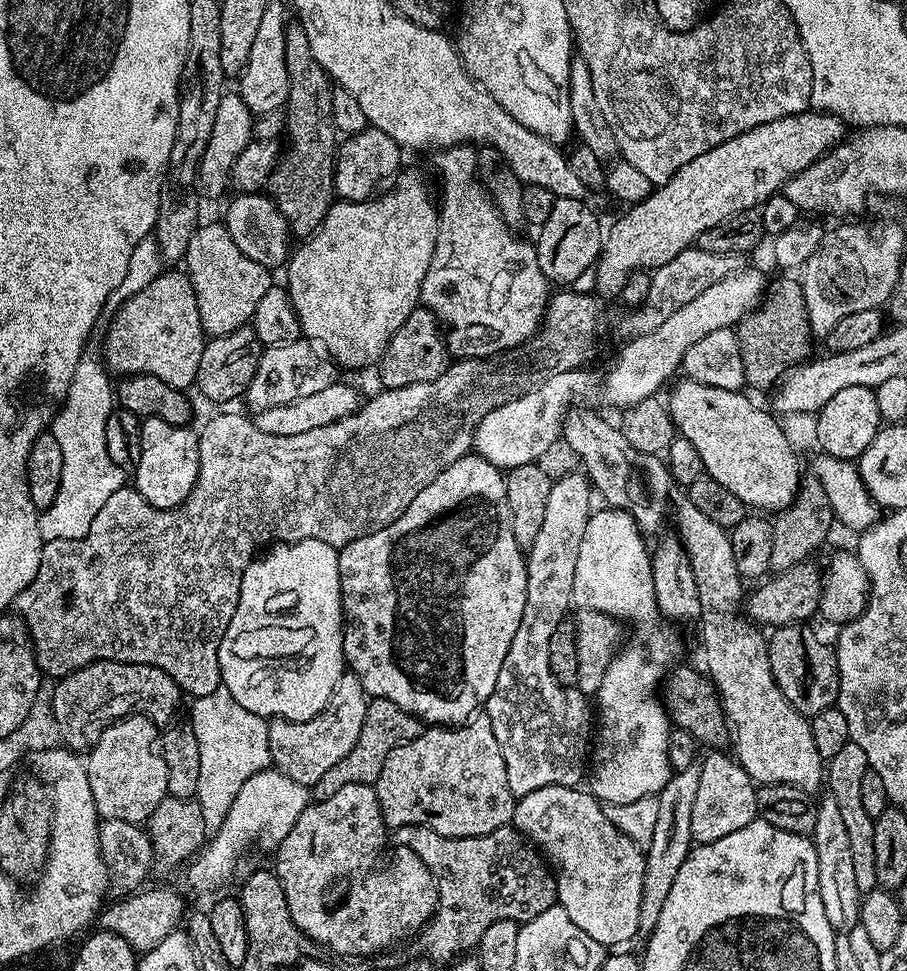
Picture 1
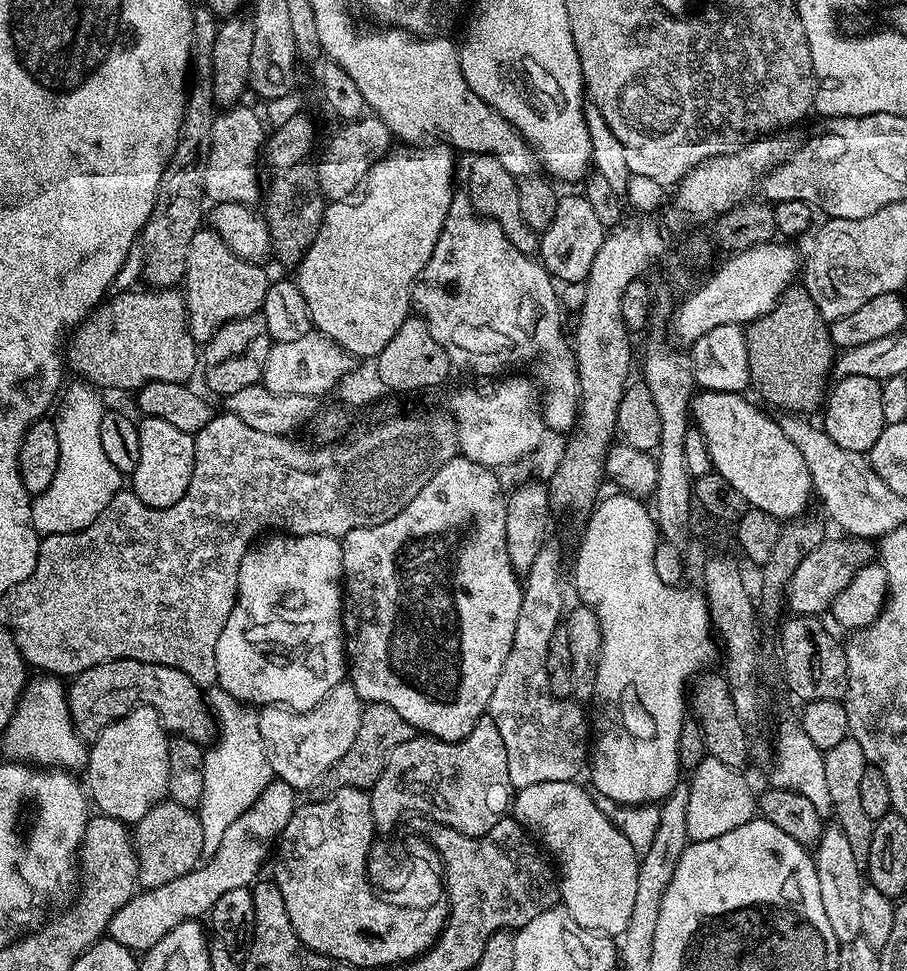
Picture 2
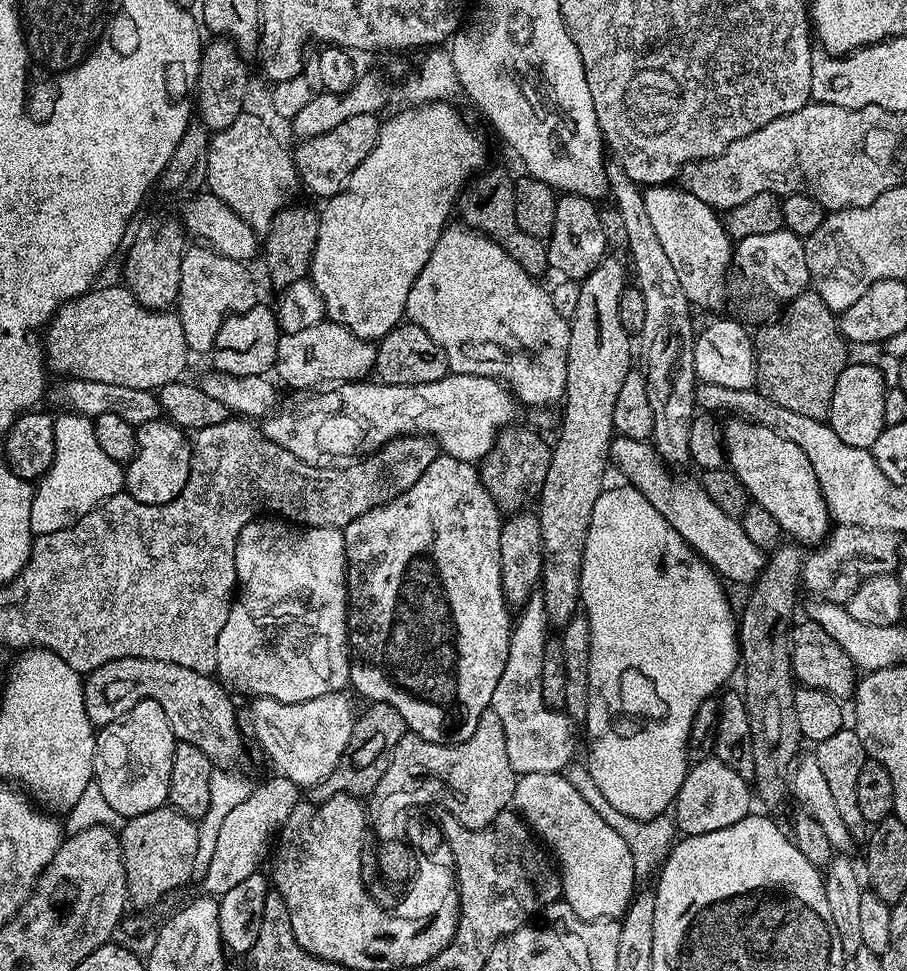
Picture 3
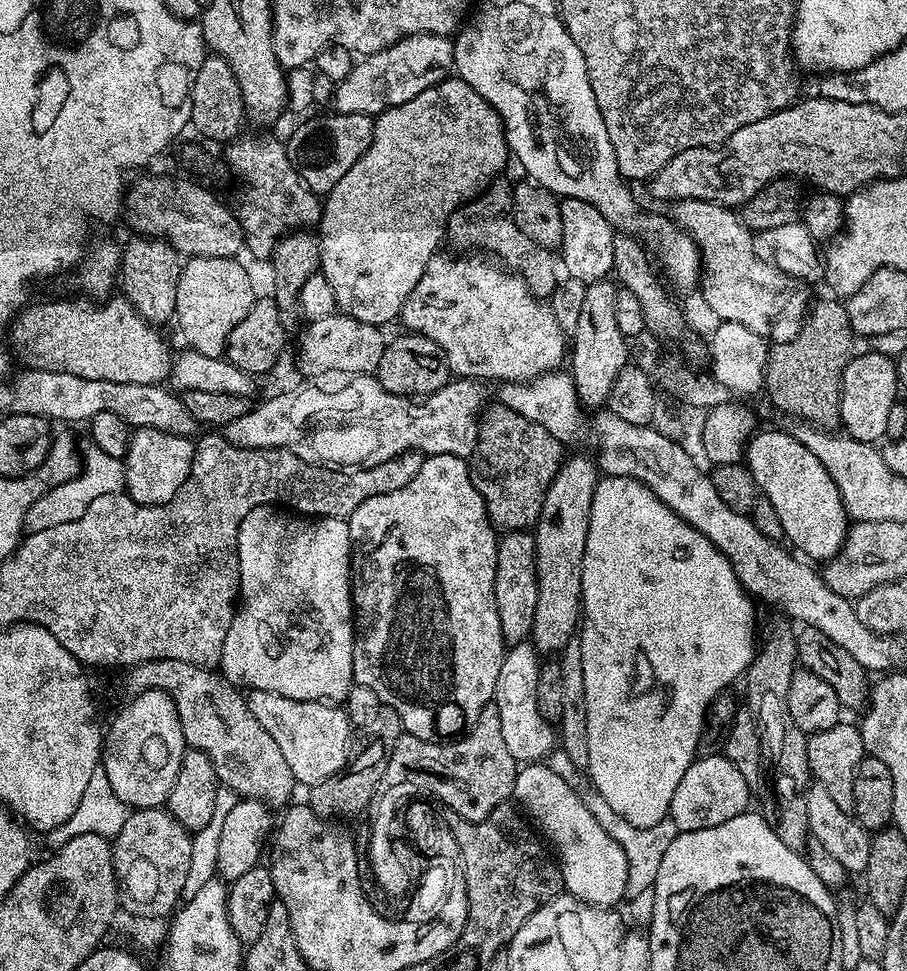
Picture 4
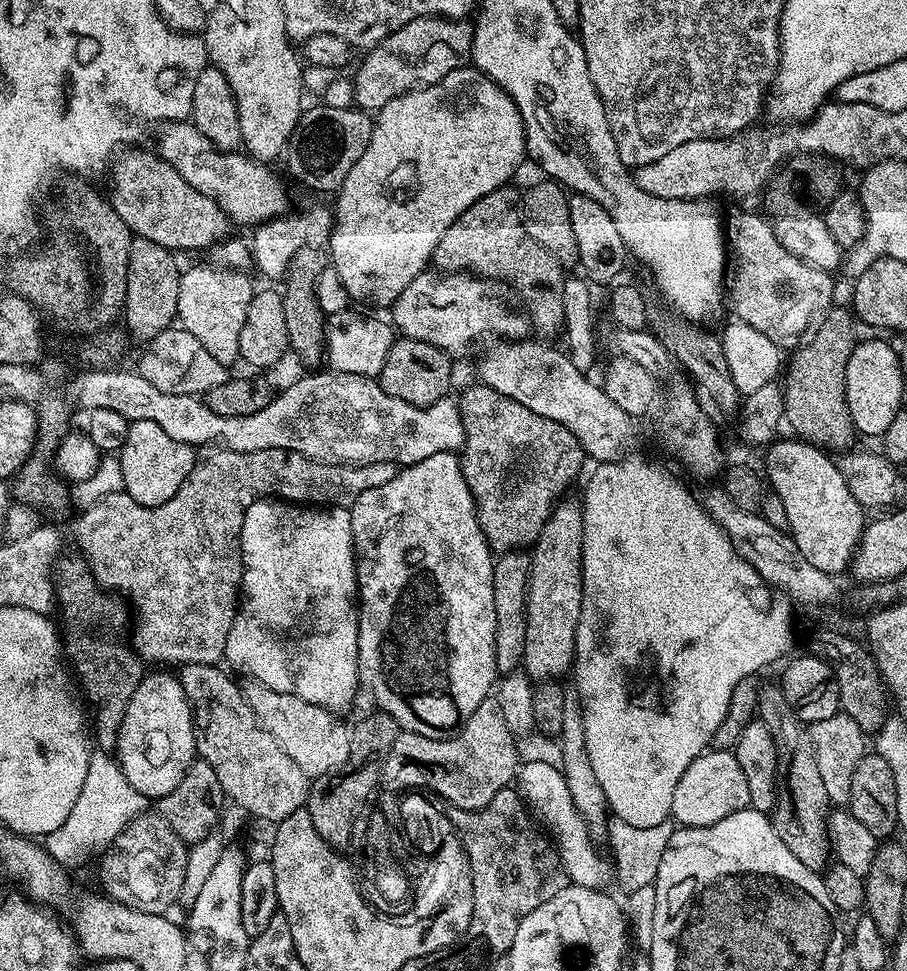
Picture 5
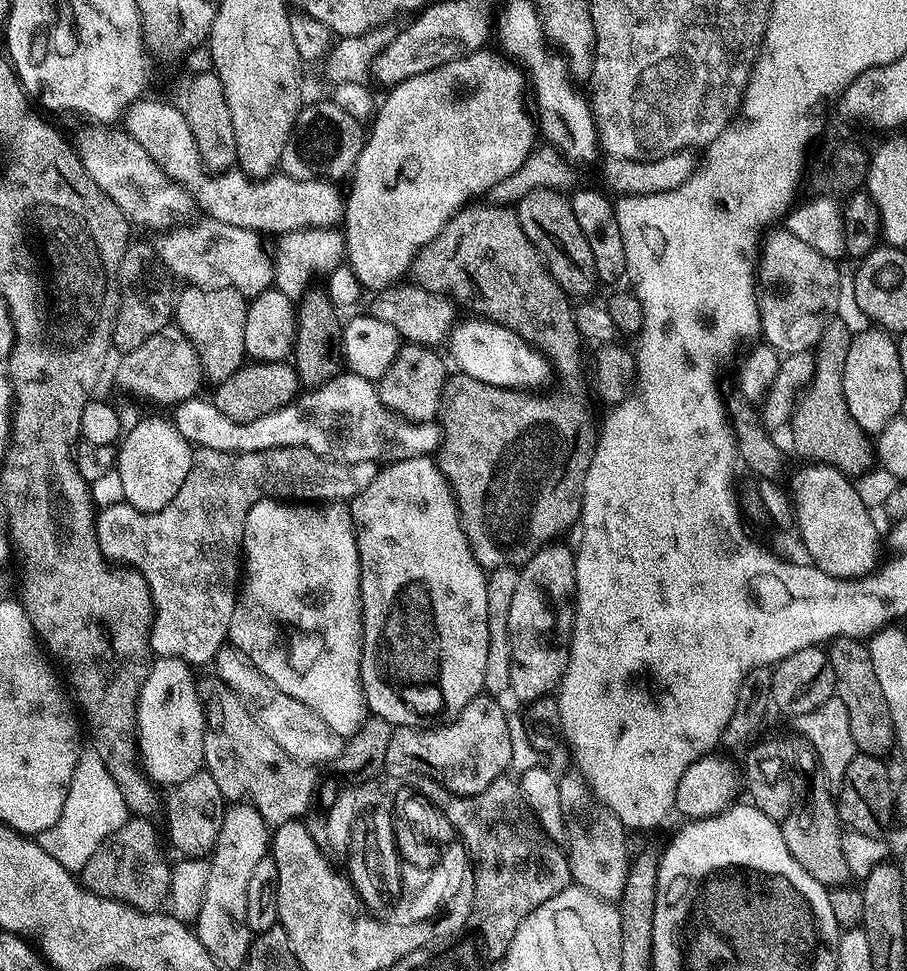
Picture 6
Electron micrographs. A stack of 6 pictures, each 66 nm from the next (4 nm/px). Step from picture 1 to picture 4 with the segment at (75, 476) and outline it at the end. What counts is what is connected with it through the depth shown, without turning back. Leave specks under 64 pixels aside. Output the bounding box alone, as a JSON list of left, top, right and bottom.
[23,444,124,532]

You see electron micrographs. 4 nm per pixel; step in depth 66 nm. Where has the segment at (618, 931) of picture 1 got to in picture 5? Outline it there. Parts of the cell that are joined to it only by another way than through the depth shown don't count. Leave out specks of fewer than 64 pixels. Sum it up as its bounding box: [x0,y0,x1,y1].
[518,762,614,889]

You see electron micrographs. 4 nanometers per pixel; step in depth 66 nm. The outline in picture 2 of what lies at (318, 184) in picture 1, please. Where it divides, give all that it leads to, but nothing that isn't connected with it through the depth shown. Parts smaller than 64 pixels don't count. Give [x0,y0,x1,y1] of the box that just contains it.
[262,162,326,266]

